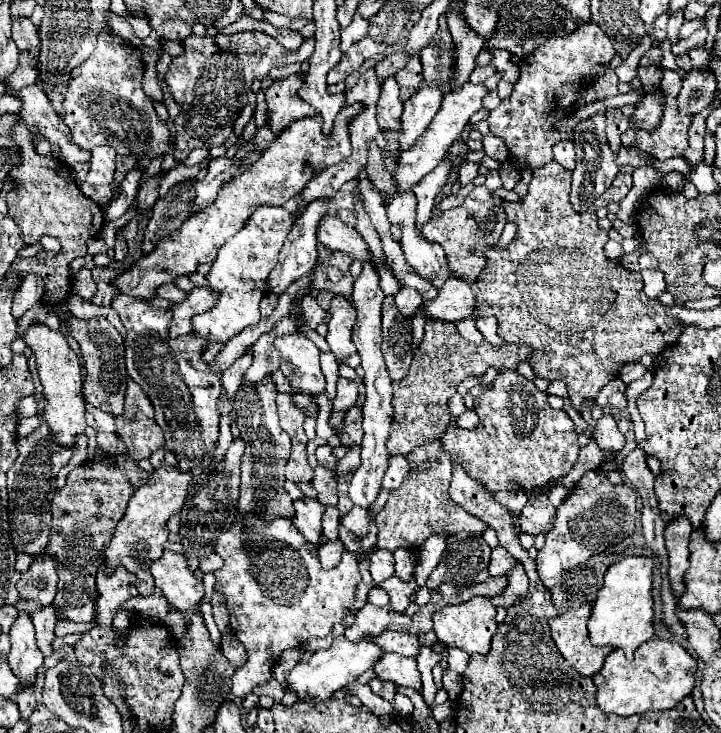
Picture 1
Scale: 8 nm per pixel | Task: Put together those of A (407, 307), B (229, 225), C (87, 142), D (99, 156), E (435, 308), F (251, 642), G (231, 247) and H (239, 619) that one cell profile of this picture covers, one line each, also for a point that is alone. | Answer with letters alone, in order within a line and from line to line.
A
B
C
D
E
F H
G

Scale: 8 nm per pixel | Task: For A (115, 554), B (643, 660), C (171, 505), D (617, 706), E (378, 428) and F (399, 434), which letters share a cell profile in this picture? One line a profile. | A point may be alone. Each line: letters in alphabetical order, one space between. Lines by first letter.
A C
B D
E
F

